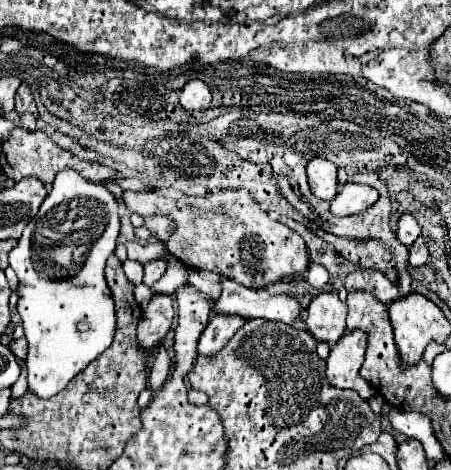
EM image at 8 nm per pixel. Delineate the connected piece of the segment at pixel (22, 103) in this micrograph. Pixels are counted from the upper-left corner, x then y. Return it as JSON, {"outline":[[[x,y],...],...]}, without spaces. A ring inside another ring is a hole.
{"outline":[[[20,85],[18,87],[18,93],[16,93],[16,113],[22,117],[24,113],[32,113],[34,117],[38,117],[38,111],[36,111],[36,103],[32,99],[32,93],[28,89],[28,85]]]}

